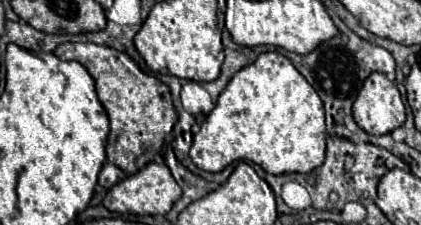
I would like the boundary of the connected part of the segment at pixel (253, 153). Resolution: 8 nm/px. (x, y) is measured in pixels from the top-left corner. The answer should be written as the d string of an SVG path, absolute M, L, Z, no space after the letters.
M278 51L262 53L254 63L240 69L220 93L214 111L204 119L200 131L194 135L194 143L189 150L194 165L218 173L234 161L252 161L260 165L266 173L310 173L324 163L326 153L326 125L324 125L324 105L314 87L296 71L292 61Z

